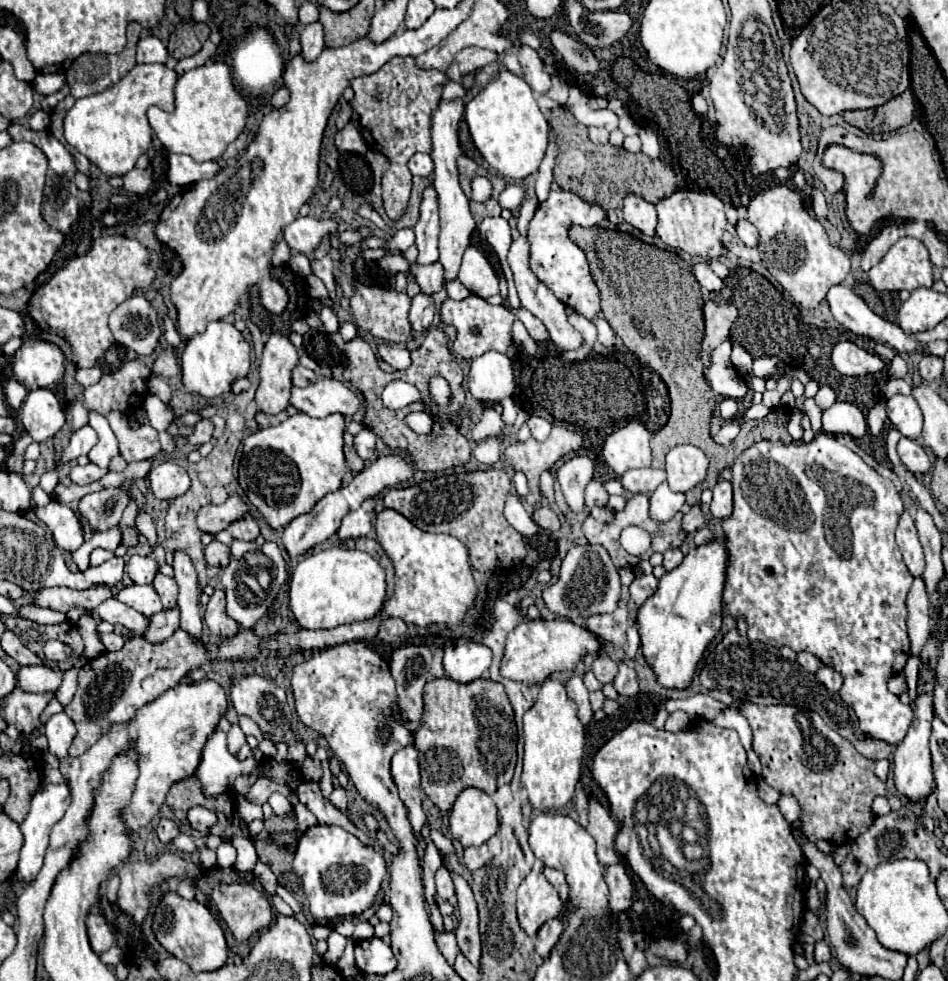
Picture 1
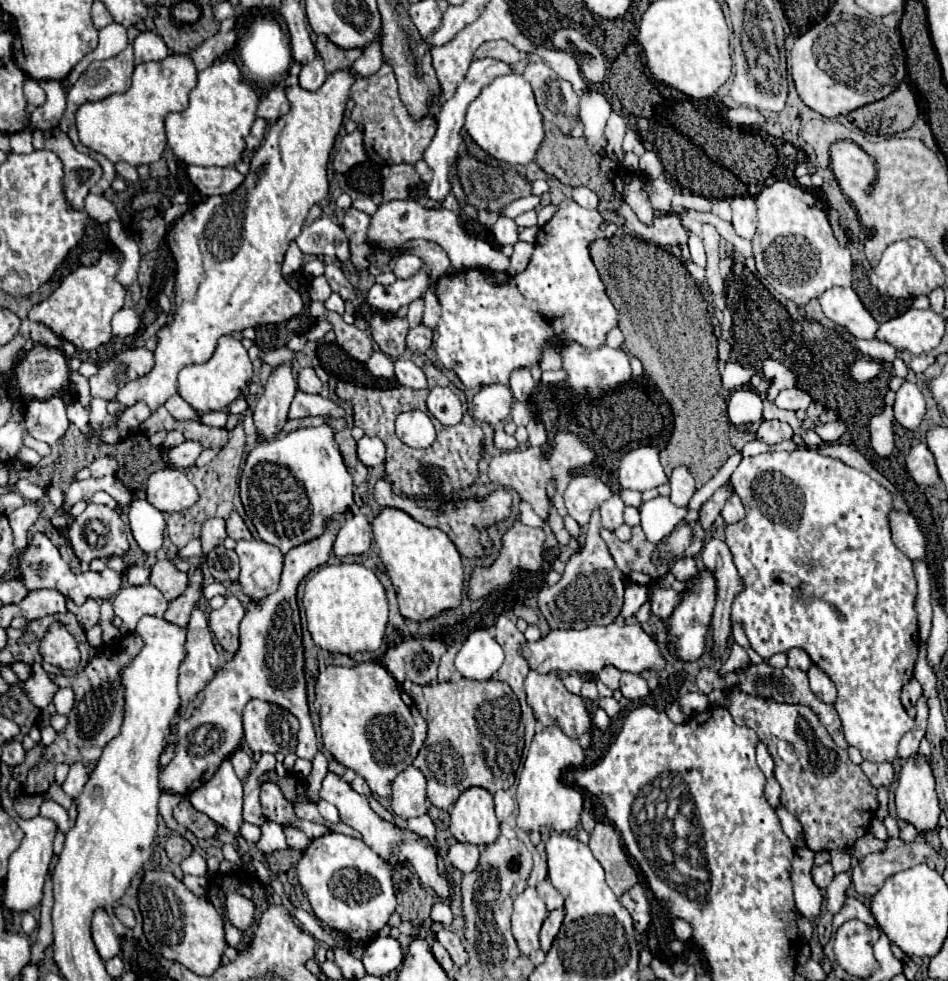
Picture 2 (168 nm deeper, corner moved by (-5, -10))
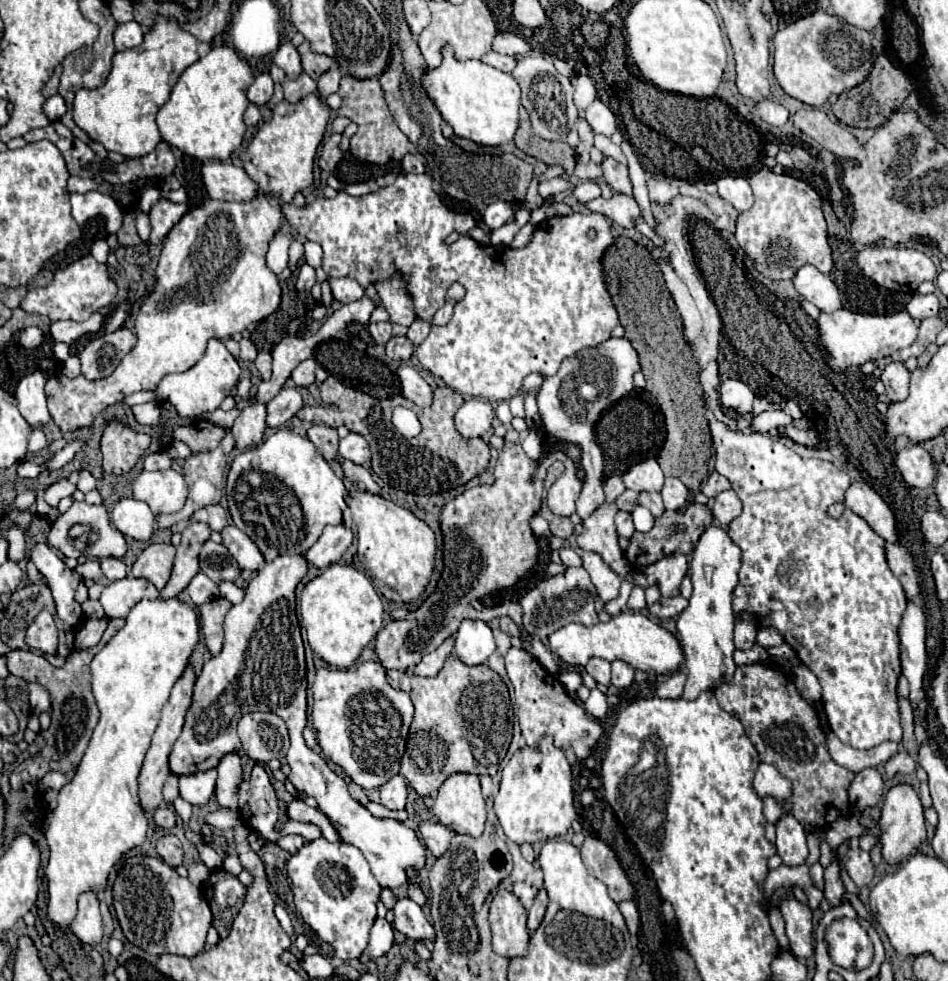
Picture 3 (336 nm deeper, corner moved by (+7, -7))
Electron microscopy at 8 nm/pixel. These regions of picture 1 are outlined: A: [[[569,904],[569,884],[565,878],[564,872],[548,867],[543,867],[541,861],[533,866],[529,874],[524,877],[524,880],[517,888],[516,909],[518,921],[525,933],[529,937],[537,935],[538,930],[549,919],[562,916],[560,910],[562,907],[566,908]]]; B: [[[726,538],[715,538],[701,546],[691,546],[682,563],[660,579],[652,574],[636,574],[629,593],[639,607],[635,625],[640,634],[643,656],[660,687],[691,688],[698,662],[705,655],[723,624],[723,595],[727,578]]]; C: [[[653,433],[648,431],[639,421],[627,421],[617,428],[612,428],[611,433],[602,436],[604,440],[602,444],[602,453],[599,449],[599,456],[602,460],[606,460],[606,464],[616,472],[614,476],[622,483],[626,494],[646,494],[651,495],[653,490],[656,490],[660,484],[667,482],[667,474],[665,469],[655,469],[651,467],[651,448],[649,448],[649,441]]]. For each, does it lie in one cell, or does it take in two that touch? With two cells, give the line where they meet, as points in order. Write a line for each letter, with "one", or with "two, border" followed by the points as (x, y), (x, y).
A: two, border (543, 867), (542, 870), (545, 877), (566, 905)
B: two, border (658, 579), (656, 587), (639, 607)
C: two, border (650, 466), (629, 468), (616, 476)

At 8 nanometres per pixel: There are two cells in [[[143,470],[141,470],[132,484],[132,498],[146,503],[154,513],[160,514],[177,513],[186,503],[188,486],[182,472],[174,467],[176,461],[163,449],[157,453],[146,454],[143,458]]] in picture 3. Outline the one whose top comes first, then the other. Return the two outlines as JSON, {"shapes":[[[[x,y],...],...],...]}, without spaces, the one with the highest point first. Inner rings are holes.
{"shapes":[[[[163,449],[157,451],[157,453],[146,454],[143,458],[143,469],[145,471],[157,471],[165,470],[174,467],[176,461],[172,459],[167,453],[167,450]]],[[[141,470],[133,480],[132,498],[146,503],[154,516],[177,513],[185,506],[188,486],[182,472],[175,470]]]]}

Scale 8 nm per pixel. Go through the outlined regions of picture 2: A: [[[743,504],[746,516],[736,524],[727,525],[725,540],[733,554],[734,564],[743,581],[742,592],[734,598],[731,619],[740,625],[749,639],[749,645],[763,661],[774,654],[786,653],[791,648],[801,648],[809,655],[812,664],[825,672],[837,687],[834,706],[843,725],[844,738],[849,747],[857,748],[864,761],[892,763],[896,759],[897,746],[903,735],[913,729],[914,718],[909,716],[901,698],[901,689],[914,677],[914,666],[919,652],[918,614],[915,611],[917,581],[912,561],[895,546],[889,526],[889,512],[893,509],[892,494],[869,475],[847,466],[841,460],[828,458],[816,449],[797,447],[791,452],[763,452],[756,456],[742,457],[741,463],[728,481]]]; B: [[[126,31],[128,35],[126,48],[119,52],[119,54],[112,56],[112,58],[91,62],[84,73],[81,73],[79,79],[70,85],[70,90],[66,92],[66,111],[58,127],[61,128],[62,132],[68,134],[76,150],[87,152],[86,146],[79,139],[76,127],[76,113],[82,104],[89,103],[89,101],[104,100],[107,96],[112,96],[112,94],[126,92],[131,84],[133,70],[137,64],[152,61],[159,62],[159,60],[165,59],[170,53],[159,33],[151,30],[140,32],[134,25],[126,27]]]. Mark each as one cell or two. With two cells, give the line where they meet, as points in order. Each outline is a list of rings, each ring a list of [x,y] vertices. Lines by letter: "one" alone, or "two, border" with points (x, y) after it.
A: one
B: two, border (140, 32), (132, 41), (133, 62), (135, 65)

